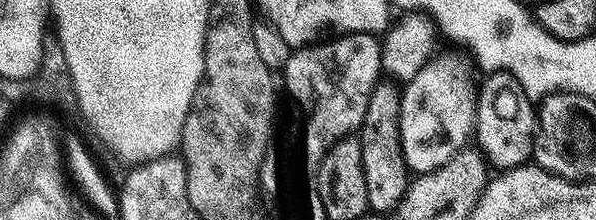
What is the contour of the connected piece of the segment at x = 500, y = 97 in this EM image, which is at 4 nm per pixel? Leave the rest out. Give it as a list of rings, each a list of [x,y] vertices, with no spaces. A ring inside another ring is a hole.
[[[493,71],[478,94],[478,150],[495,169],[522,167],[532,158],[537,138],[537,107],[523,94],[523,87],[508,71]]]

